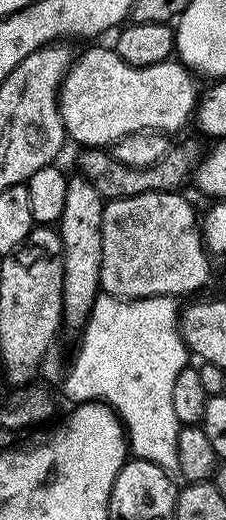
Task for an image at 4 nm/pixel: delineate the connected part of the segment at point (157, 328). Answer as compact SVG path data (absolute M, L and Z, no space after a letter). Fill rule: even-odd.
M99 293L90 318L80 331L82 339L66 374L66 394L71 403L105 402L122 421L129 453L167 472L178 469L176 440L180 424L172 408L172 384L176 384L176 376L180 376L182 369L188 365L188 351L178 330L180 306L174 302L177 301L173 297L164 294L155 294L153 298L125 299Z

